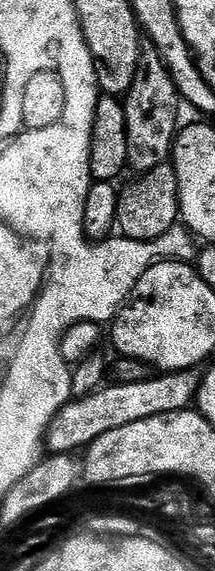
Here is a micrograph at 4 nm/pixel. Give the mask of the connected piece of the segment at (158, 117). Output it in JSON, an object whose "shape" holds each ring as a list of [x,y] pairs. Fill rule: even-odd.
{"shape":[[[144,47],[139,53],[137,74],[133,74],[133,86],[123,100],[125,126],[129,134],[127,167],[132,173],[142,174],[153,170],[153,166],[168,163],[171,147],[175,145],[175,134],[180,127],[177,122],[179,102],[179,91],[175,89],[165,62],[155,48]]]}

